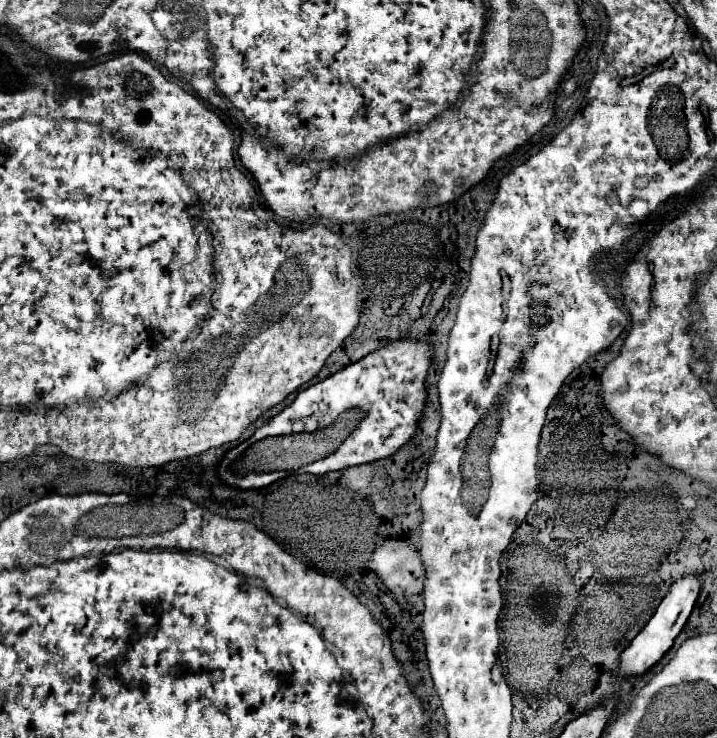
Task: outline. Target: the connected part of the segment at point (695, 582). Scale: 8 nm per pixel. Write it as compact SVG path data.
M693 574L683 576L681 580L677 580L669 594L663 598L663 602L657 606L657 612L653 614L653 618L645 624L645 628L631 640L631 644L621 652L621 660L619 660L619 670L617 674L621 678L631 678L631 676L641 676L645 674L649 668L653 668L673 646L675 638L679 636L679 632L683 630L695 602L699 596L699 588L701 588L701 580Z

